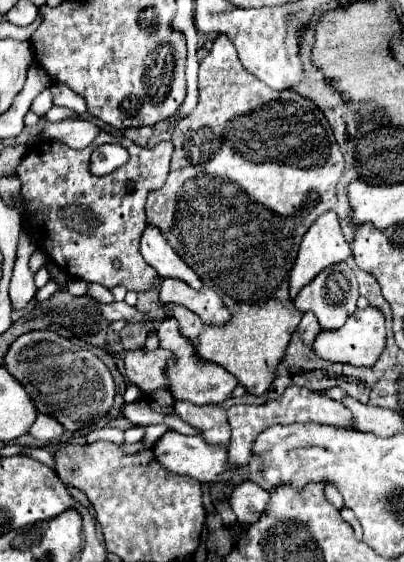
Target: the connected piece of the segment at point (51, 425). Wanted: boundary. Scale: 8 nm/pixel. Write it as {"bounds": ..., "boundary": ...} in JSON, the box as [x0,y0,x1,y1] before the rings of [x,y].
{"bounds":[29,414,65,442],"boundary":[[[39,414],[37,420],[33,422],[29,434],[33,438],[37,438],[39,442],[53,442],[53,440],[59,440],[65,434],[65,428],[55,418]]]}

